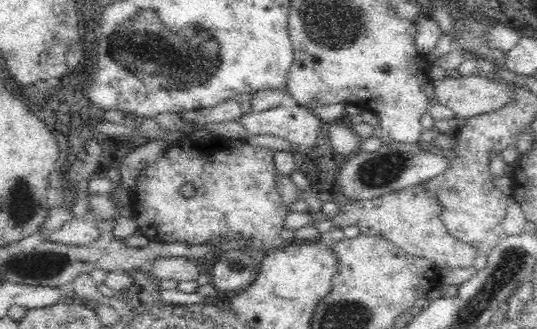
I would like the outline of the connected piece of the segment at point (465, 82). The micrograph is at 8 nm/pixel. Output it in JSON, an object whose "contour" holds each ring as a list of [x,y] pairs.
{"contour":[[[469,75],[461,78],[445,77],[435,84],[435,102],[444,104],[453,110],[455,117],[471,118],[485,112],[491,112],[503,108],[513,98],[513,85],[482,78],[481,76]]]}

